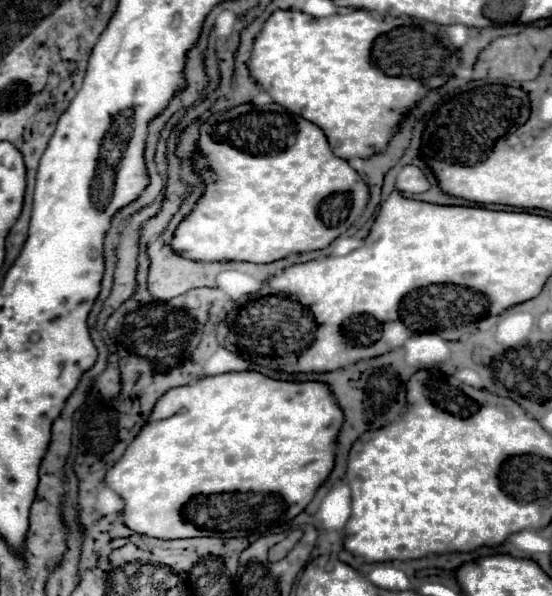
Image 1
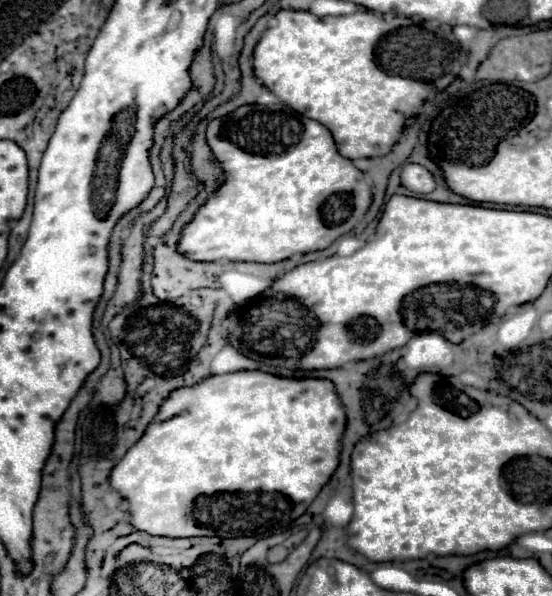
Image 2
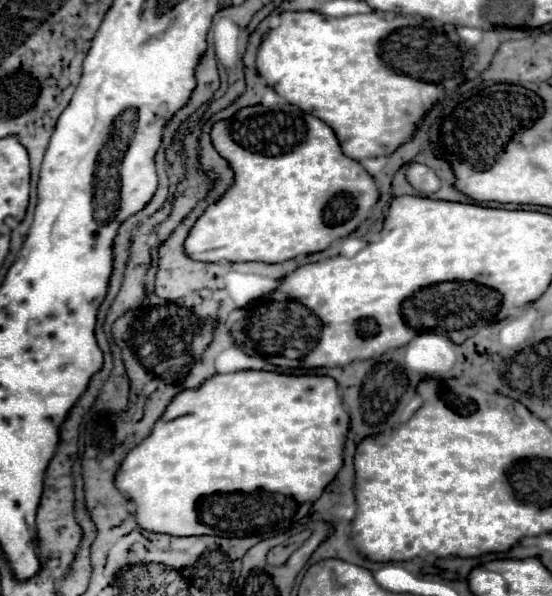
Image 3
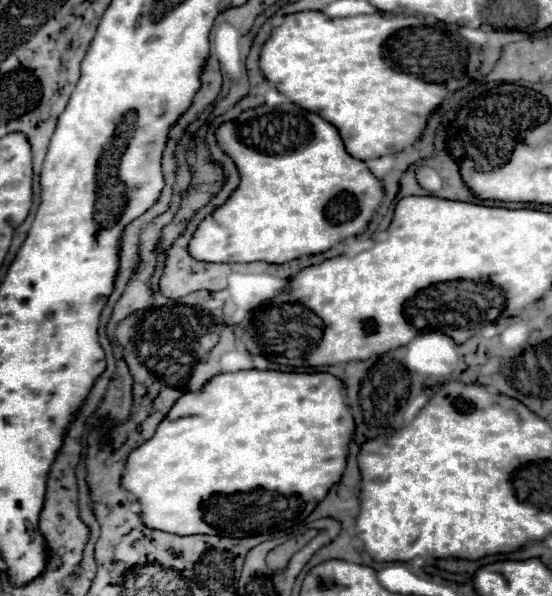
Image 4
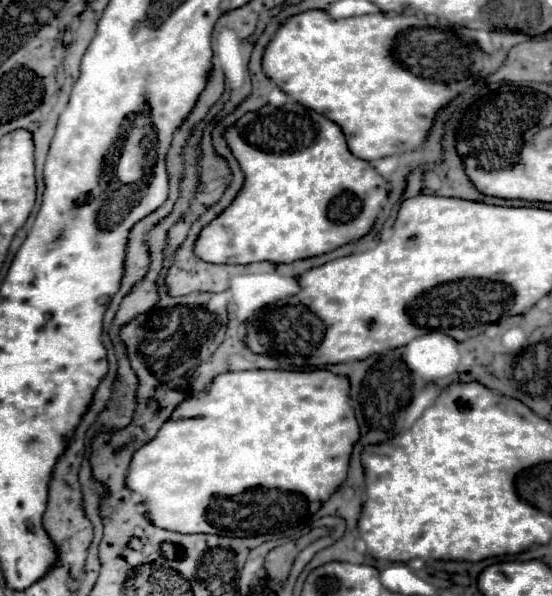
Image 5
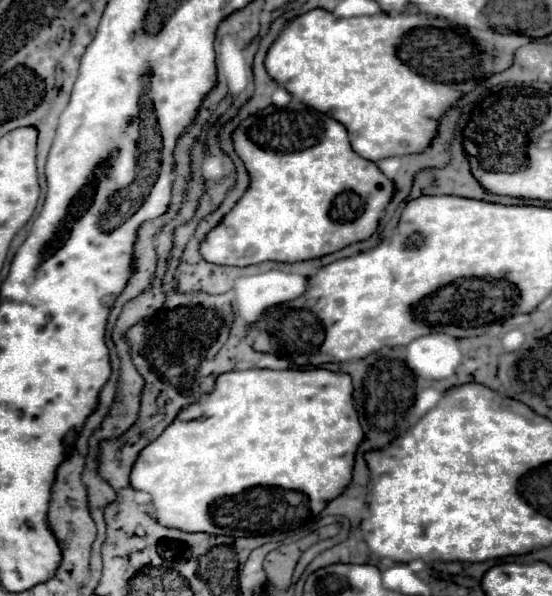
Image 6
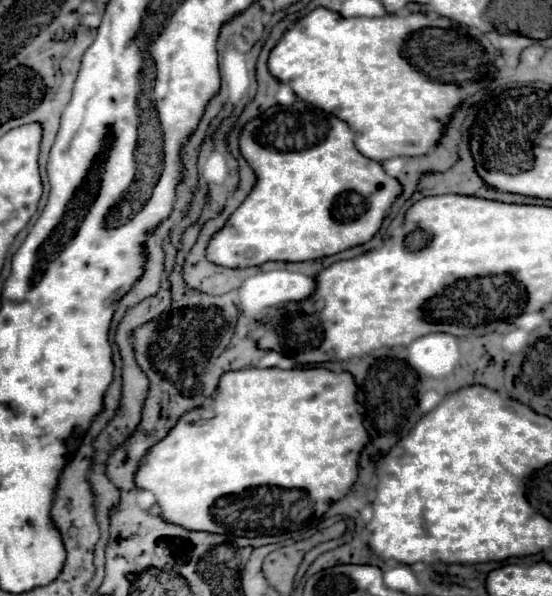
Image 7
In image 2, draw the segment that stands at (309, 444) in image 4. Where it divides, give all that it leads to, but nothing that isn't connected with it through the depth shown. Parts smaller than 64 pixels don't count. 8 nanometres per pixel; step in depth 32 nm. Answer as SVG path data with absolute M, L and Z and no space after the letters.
M260 370L208 376L200 384L178 388L160 404L156 420L112 468L108 482L128 502L130 524L138 532L168 538L262 538L288 528L318 496L338 466L344 426L344 406L330 380L278 378Z

